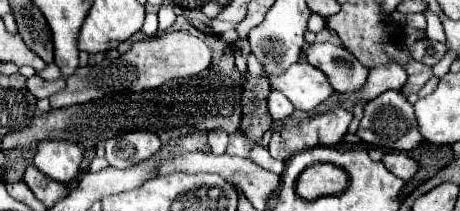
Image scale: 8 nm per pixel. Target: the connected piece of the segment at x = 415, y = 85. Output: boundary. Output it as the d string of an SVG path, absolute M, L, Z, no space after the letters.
M411 62L411 64L403 64L407 68L407 74L409 74L409 80L403 88L405 94L409 92L417 92L429 78L431 78L431 68L425 66L425 64L419 64L419 62Z

